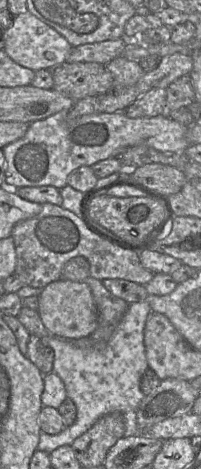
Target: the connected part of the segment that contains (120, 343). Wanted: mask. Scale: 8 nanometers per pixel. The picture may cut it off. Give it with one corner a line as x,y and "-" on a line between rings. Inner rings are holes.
145,301
128,304
128,309
109,339
94,347
80,347
72,340
52,335
48,344
54,352
53,372
62,379
67,397
77,408
75,422
56,435
41,432
37,450
51,453
89,430
102,416
121,412
131,416
146,396
140,387
141,378
149,368
144,345
146,320
152,312

